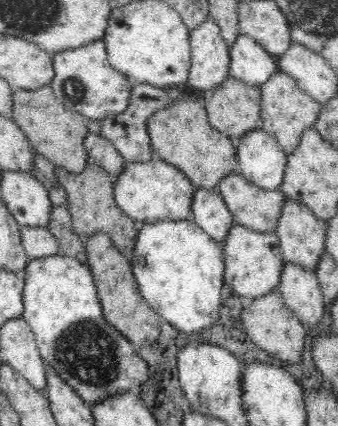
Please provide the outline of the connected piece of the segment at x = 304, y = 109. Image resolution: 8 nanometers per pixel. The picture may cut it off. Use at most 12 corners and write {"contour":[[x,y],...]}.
{"contour":[[277,71],[259,86],[259,127],[287,155],[322,103]]}

